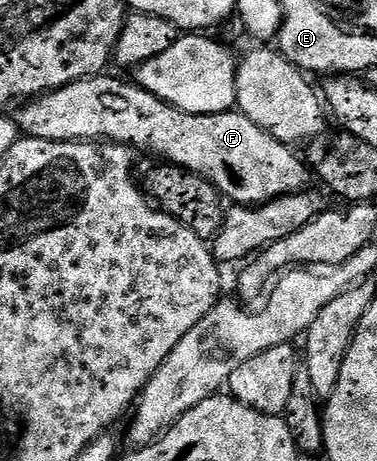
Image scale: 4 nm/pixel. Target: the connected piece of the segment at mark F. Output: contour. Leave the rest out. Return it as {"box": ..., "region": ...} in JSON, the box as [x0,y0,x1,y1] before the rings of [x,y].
{"box":[16,72,310,206],"region":[[[103,72],[95,74],[92,78],[84,80],[76,80],[72,84],[68,84],[64,88],[56,88],[47,94],[40,94],[37,98],[31,98],[21,107],[22,110],[16,114],[16,121],[19,131],[27,138],[39,138],[40,140],[48,140],[49,142],[101,142],[109,140],[117,142],[121,145],[133,148],[135,151],[151,150],[154,154],[159,154],[159,159],[165,160],[167,163],[173,164],[181,169],[188,170],[192,174],[199,174],[201,178],[206,178],[217,188],[218,193],[225,196],[231,203],[239,206],[261,206],[263,202],[271,202],[274,198],[279,198],[285,194],[297,194],[298,191],[307,189],[310,174],[306,171],[306,166],[293,154],[291,147],[285,142],[276,140],[268,132],[264,132],[264,128],[260,128],[256,124],[252,124],[252,120],[248,120],[248,116],[244,116],[241,112],[227,112],[224,114],[189,114],[183,110],[176,109],[175,106],[169,106],[164,100],[160,100],[152,92],[148,92],[143,86],[135,84],[133,81],[125,82],[122,78],[109,78],[109,73]]]}

